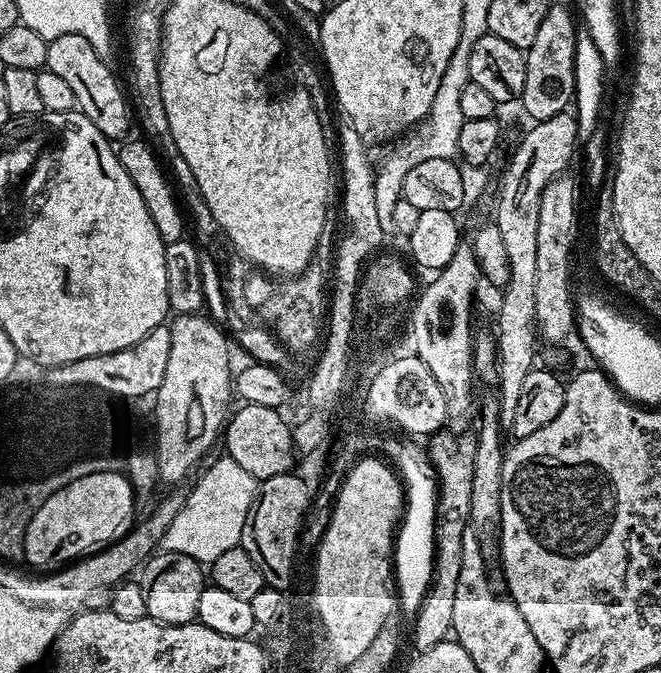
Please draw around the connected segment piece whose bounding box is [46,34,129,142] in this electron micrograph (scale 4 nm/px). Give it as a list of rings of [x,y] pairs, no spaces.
[[[62,34],[48,41],[47,71],[58,74],[58,78],[63,78],[70,85],[76,108],[90,118],[90,122],[94,122],[104,136],[113,142],[120,142],[129,135],[128,104],[124,101],[125,89],[122,84],[120,89],[115,74],[108,69],[108,63],[105,57],[97,54],[94,46],[90,46],[90,42],[86,42],[86,38],[78,34]]]

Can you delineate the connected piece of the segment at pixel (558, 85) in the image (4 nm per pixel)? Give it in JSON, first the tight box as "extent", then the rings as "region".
{"extent":[519,3,577,122],"region":[[[553,3],[548,9],[546,18],[542,18],[542,26],[538,26],[538,34],[535,36],[534,42],[527,48],[524,57],[526,62],[526,82],[519,103],[524,104],[524,112],[529,116],[529,121],[535,122],[546,118],[554,118],[554,114],[565,111],[573,103],[576,95],[575,44],[577,29],[577,17],[572,17],[560,4]]]}

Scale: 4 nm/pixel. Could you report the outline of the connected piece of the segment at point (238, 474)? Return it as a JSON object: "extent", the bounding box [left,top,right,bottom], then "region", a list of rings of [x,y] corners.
{"extent":[162,458,257,562],"region":[[[221,458],[216,460],[200,476],[200,481],[184,497],[182,510],[178,510],[178,518],[166,530],[162,541],[165,552],[186,554],[201,562],[210,562],[218,558],[218,554],[226,554],[226,550],[237,547],[242,538],[242,526],[246,522],[246,514],[252,505],[256,493],[257,480],[238,462]]]}

